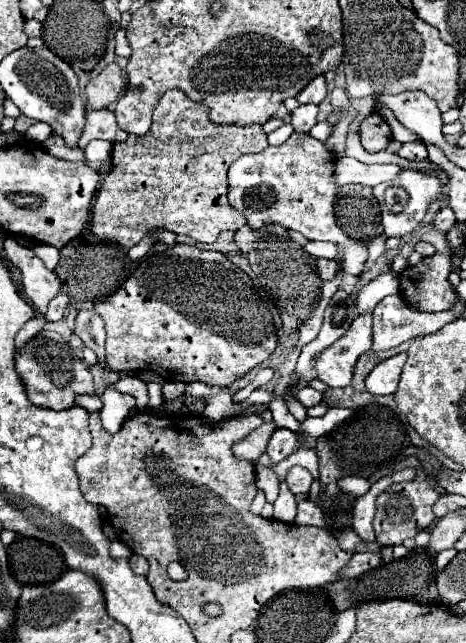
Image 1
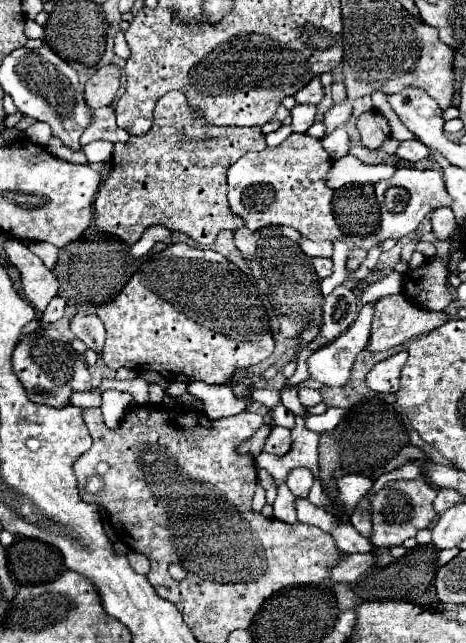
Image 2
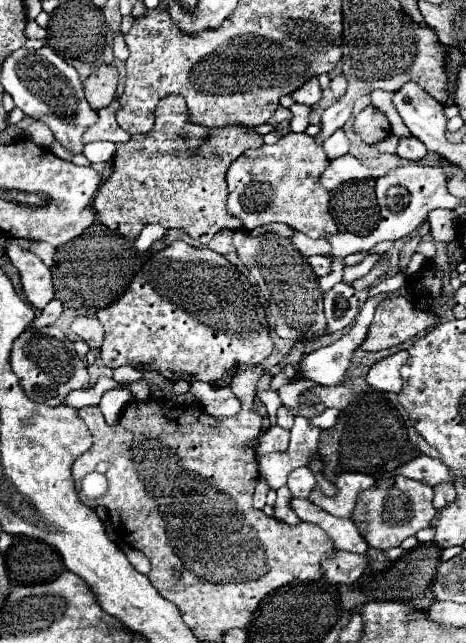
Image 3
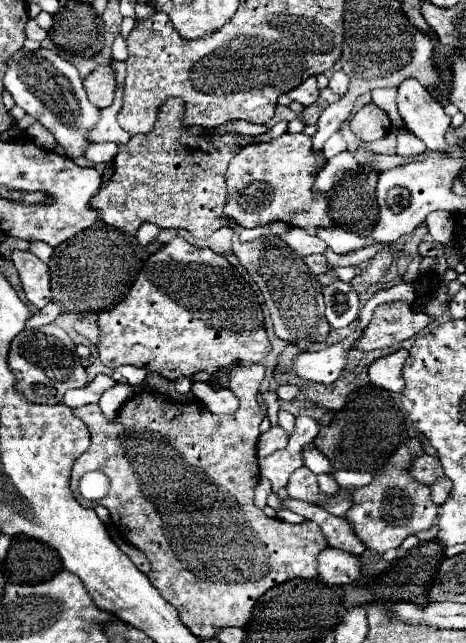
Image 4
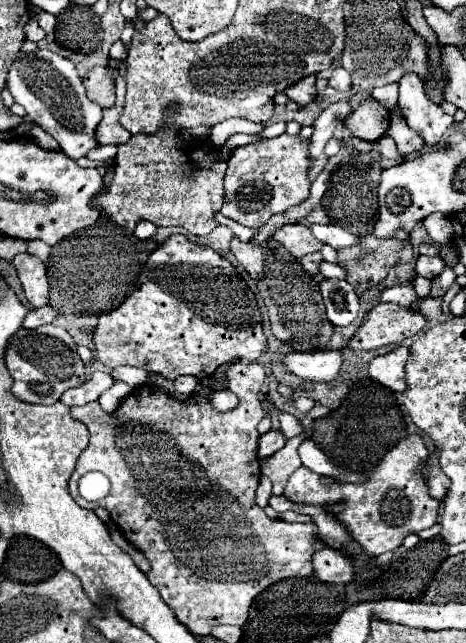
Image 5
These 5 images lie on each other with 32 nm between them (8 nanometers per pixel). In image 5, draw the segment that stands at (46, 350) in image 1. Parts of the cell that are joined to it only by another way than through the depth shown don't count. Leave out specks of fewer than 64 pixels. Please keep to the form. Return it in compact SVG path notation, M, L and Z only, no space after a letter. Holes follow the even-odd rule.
M54 324L36 330L18 330L6 350L6 366L14 378L12 392L32 404L56 404L68 388L82 386L86 382L84 364L76 352L76 342L72 336Z

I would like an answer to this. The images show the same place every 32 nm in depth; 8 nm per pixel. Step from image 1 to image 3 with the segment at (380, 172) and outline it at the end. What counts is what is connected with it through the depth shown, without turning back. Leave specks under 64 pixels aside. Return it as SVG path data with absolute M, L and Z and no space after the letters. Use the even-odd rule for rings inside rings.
M346 154L340 158L334 158L328 166L328 170L322 174L324 178L320 180L320 184L324 188L336 188L344 182L350 180L378 180L380 176L386 176L390 172L390 168L382 168L382 166L364 166L356 156Z

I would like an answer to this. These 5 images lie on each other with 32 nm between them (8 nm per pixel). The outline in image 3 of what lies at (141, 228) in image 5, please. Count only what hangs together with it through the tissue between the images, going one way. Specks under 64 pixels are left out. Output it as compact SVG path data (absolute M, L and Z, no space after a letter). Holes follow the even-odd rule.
M148 224L148 226L144 226L144 230L140 232L140 238L134 242L134 252L136 254L142 254L142 252L146 252L156 240L162 240L164 236L166 236L166 228L162 228L162 226L158 226L158 224Z

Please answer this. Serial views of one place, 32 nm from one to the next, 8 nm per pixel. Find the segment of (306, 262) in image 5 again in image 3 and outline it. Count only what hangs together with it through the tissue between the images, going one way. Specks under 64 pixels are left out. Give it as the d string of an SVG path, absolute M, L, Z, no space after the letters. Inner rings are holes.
M312 256L308 258L310 266L314 268L314 274L316 276L326 276L330 274L330 266L332 266L332 260L328 256Z

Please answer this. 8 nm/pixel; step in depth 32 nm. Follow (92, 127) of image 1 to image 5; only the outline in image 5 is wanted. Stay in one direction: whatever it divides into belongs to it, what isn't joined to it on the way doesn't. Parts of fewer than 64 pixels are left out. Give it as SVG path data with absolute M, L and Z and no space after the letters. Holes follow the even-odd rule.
M110 68L110 72L114 76L116 102L112 108L104 110L104 116L102 116L100 124L96 126L96 140L100 144L126 144L130 140L130 134L118 122L118 116L124 107L126 83L123 78L118 76L116 68Z

